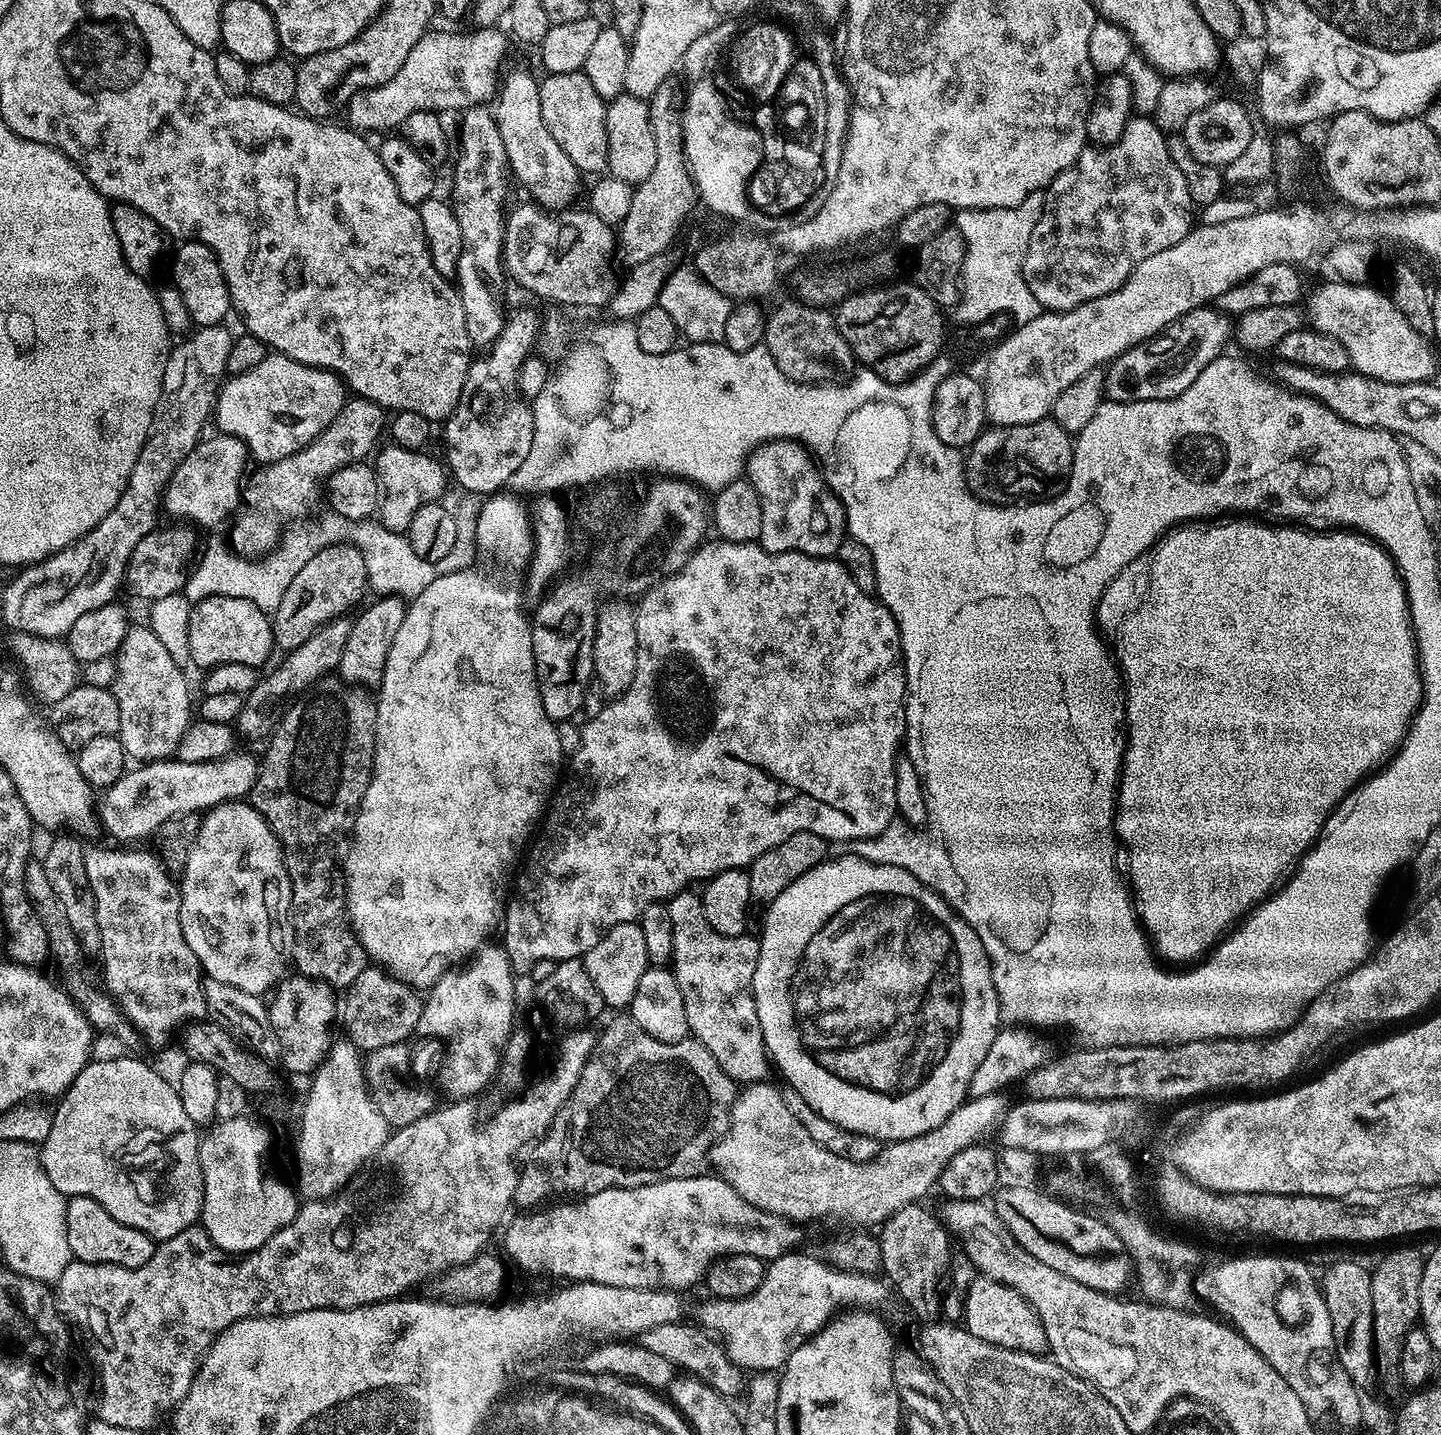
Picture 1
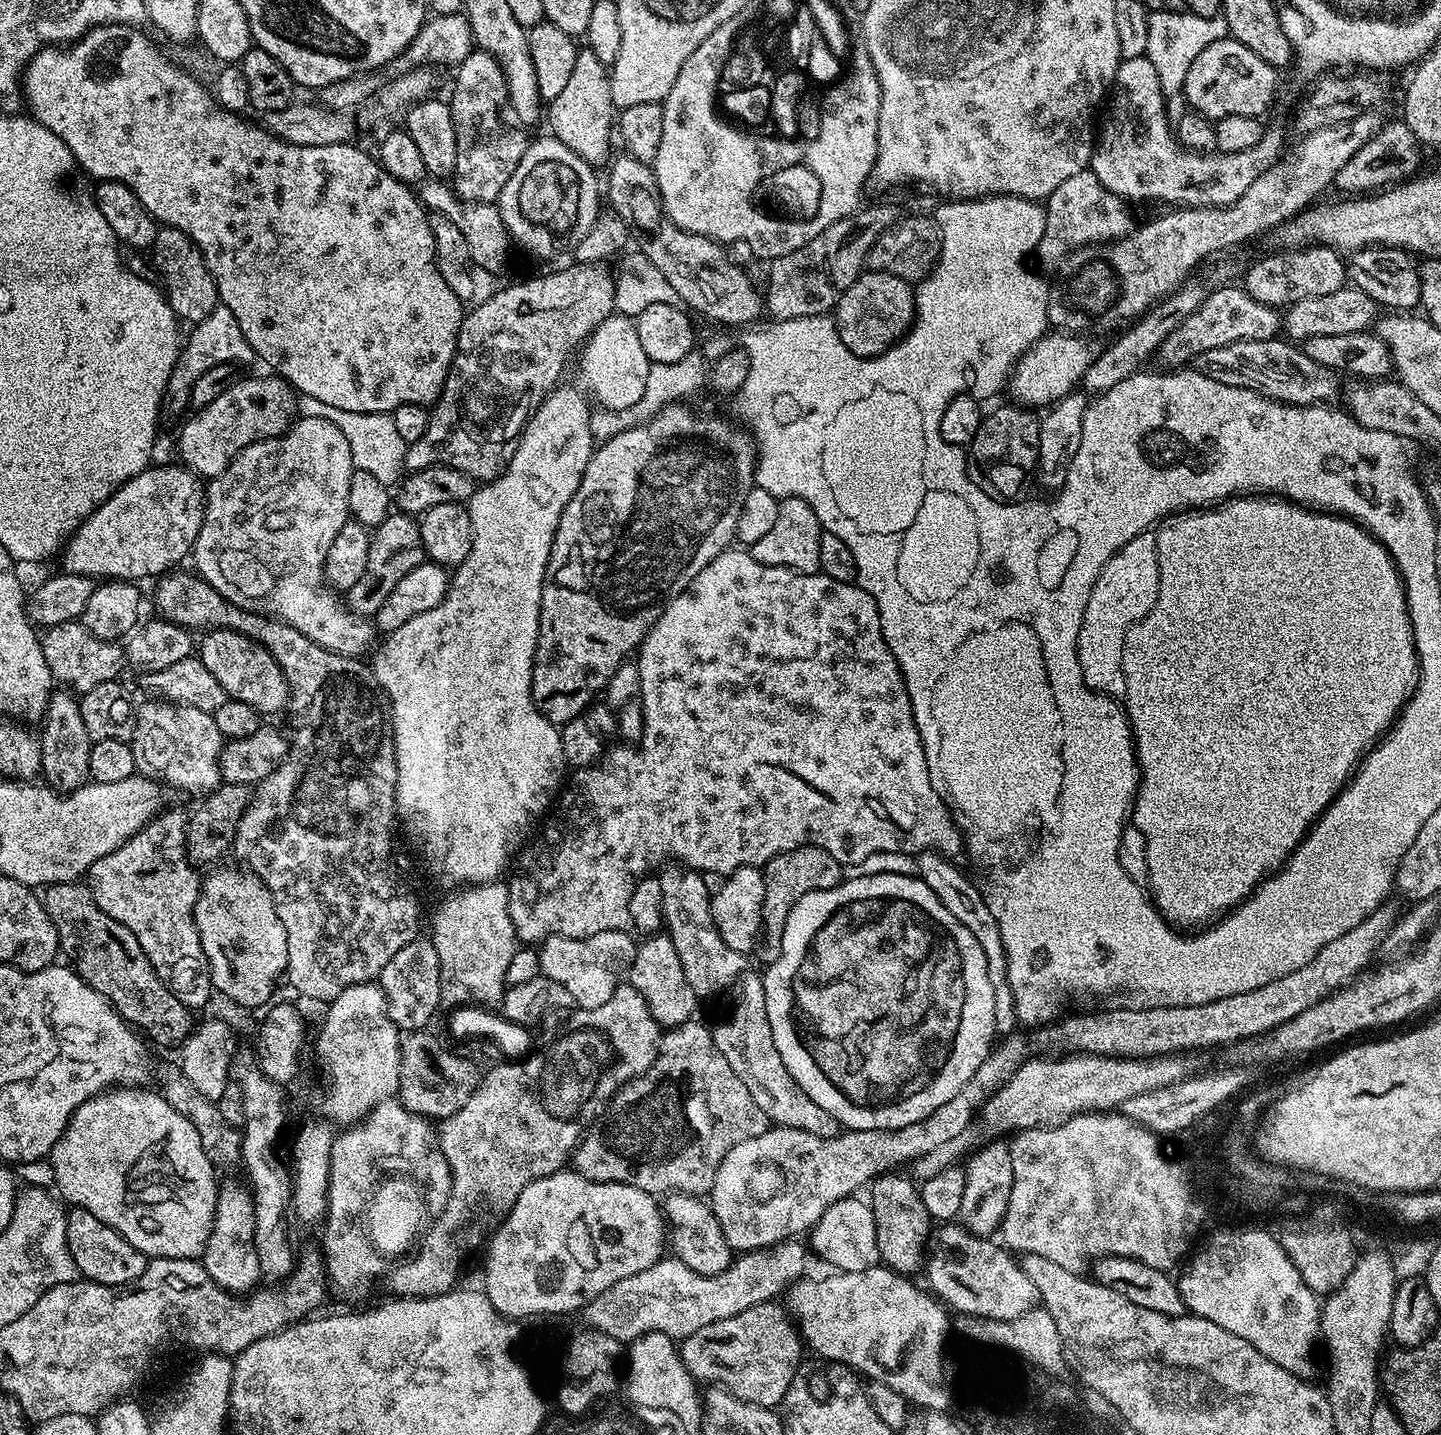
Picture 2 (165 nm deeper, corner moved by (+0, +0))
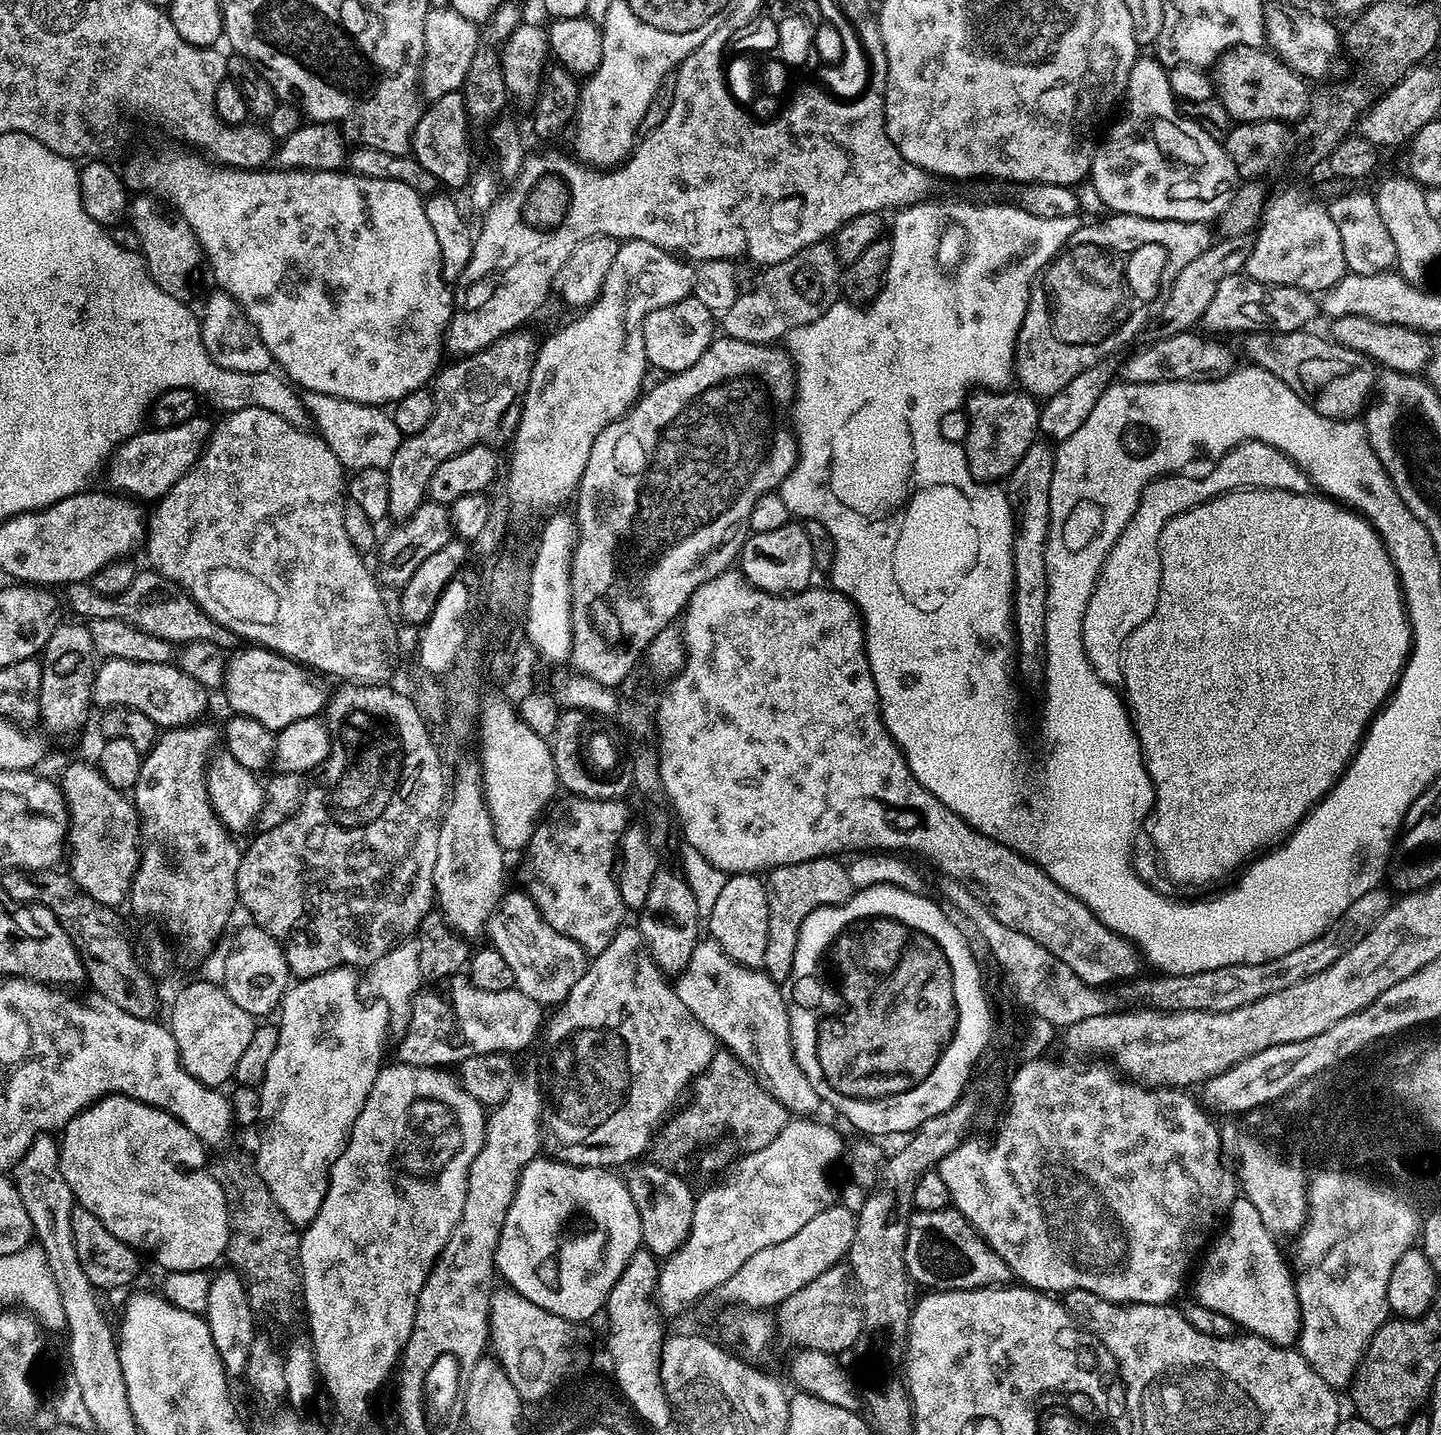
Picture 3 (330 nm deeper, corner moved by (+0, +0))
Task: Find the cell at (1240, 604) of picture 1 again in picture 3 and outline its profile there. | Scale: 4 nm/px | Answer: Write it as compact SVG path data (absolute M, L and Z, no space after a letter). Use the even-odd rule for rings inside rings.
M1245 488L1245 489L1243 489L1243 490L1241 490L1241 491L1239 491L1239 492L1228 492L1228 493L1227 493L1227 494L1226 494L1226 495L1224 495L1224 496L1216 496L1216 497L1214 497L1214 498L1213 498L1213 500L1212 500L1212 501L1210 501L1210 502L1209 502L1209 503L1207 503L1207 504L1200 504L1200 505L1199 505L1199 506L1198 506L1198 507L1197 507L1197 508L1196 508L1196 509L1194 509L1194 510L1193 510L1193 511L1191 511L1191 512L1183 512L1183 513L1182 513L1182 515L1180 515L1180 516L1175 516L1175 518L1173 518L1173 520L1171 520L1171 521L1170 521L1170 522L1166 522L1166 526L1165 526L1165 527L1164 527L1164 529L1163 529L1163 530L1162 530L1162 538L1161 538L1161 539L1160 539L1160 561L1161 561L1161 562L1162 562L1162 582L1161 582L1161 583L1160 583L1160 593L1159 593L1159 594L1158 594L1158 606L1154 606L1154 614L1150 614L1150 618L1146 618L1146 622L1142 622L1142 626L1138 626L1138 627L1137 627L1137 628L1135 628L1135 630L1133 630L1133 632L1132 632L1132 633L1131 633L1131 634L1130 634L1130 638L1126 638L1126 642L1125 642L1125 643L1124 643L1124 658L1123 658L1123 661L1122 661L1122 667L1123 667L1123 670L1124 670L1124 682L1123 682L1123 685L1122 685L1122 688L1123 688L1123 691L1124 691L1124 692L1125 692L1125 693L1126 693L1126 704L1127 704L1127 707L1128 707L1128 708L1129 708L1129 709L1130 709L1130 716L1131 716L1131 719L1132 719L1132 720L1133 720L1133 721L1134 721L1134 727L1135 727L1135 730L1136 730L1136 738L1137 738L1137 740L1139 740L1139 741L1140 741L1140 748L1141 748L1141 749L1142 749L1142 750L1143 750L1143 752L1144 752L1144 769L1145 769L1145 770L1146 770L1146 771L1148 771L1148 777L1149 777L1149 778L1150 778L1150 779L1152 779L1152 795L1153 795L1153 797L1154 797L1154 799L1153 799L1153 801L1152 801L1152 803L1151 803L1151 805L1150 805L1150 813L1151 813L1151 812L1152 812L1152 844L1153 844L1153 846L1154 846L1154 847L1156 847L1156 848L1157 848L1157 850L1158 850L1158 851L1160 851L1160 856L1161 856L1161 858L1162 858L1162 859L1164 859L1164 868L1165 868L1165 870L1166 870L1166 871L1168 871L1168 876L1169 876L1169 878L1170 878L1170 879L1172 879L1172 880L1173 880L1173 882L1174 882L1174 883L1176 883L1176 884L1185 884L1185 886L1186 886L1186 887L1188 887L1188 888L1204 888L1204 887L1206 887L1206 886L1207 886L1207 884L1216 884L1216 883L1218 883L1218 882L1219 882L1219 880L1224 880L1224 879L1226 879L1226 878L1227 878L1227 876L1228 876L1228 875L1230 875L1230 874L1231 874L1231 872L1232 872L1232 871L1234 871L1234 870L1235 870L1235 868L1236 868L1236 867L1238 867L1238 866L1239 866L1239 864L1241 864L1241 866L1244 866L1244 865L1247 865L1247 864L1248 864L1248 863L1249 863L1249 861L1251 861L1251 860L1252 860L1252 859L1253 859L1253 857L1255 857L1255 856L1256 856L1256 855L1257 855L1257 854L1260 854L1260 853L1263 853L1263 852L1264 852L1264 851L1265 851L1265 849L1267 849L1267 848L1268 848L1268 847L1269 847L1269 846L1272 846L1272 845L1275 845L1275 844L1276 844L1276 843L1277 843L1277 841L1279 841L1279 840L1280 840L1280 839L1281 839L1281 838L1284 838L1284 837L1287 837L1287 836L1288 836L1288 835L1289 835L1289 833L1291 833L1291 832L1292 832L1292 831L1293 831L1293 829L1295 829L1295 827L1296 827L1296 825L1297 825L1297 824L1299 824L1299 823L1300 823L1300 821L1301 821L1301 820L1303 820L1303 819L1304 819L1304 817L1305 817L1305 816L1307 816L1307 815L1308 815L1308 813L1309 813L1309 812L1311 812L1311 811L1312 811L1312 809L1313 809L1313 807L1314 807L1314 806L1315 806L1315 805L1317 805L1317 804L1319 804L1319 803L1320 803L1320 801L1321 801L1321 800L1323 800L1323 799L1324 799L1324 797L1325 797L1325 796L1327 796L1327 795L1328 795L1328 793L1329 793L1329 792L1331 792L1331 791L1332 791L1332 789L1333 789L1333 787L1334 787L1334 785L1335 785L1335 783L1336 783L1336 781L1337 781L1337 780L1339 780L1339 779L1340 779L1340 777L1341 777L1341 776L1343 776L1343 775L1344 775L1344 773L1345 773L1345 771L1346 771L1346 769L1347 769L1347 767L1348 767L1348 765L1349 765L1349 764L1351 764L1351 763L1352 763L1352 761L1353 761L1353 759L1354 759L1354 757L1355 757L1355 755L1356 755L1356 753L1357 753L1357 751L1358 751L1358 749L1359 749L1359 747L1360 747L1360 745L1361 745L1361 743L1362 743L1362 741L1363 741L1363 739L1364 739L1364 737L1365 737L1365 735L1366 735L1366 733L1367 733L1367 731L1368 731L1368 729L1369 729L1369 727L1370 727L1370 725L1371 725L1371 723L1372 723L1372 721L1373 721L1373 719L1374 719L1374 717L1375 717L1375 716L1376 716L1376 715L1377 715L1377 713L1379 713L1379 712L1380 712L1380 711L1381 711L1381 708L1382 708L1382 705L1383 705L1383 704L1384 704L1384 703L1385 703L1385 701L1387 701L1387 700L1388 700L1388 699L1389 699L1389 697L1391 697L1391 695L1392 695L1392 693L1393 693L1393 691L1394 691L1394 689L1395 689L1395 687L1396 687L1396 685L1397 685L1397 683L1398 683L1398 681L1399 681L1399 679L1400 679L1400 673L1401 673L1401 672L1403 672L1403 671L1404 671L1404 665L1405 665L1405 664L1407 664L1407 662L1408 662L1408 654L1409 654L1409 651L1410 651L1410 649L1411 649L1411 646L1412 646L1412 629L1411 629L1411 627L1410 627L1410 625L1409 625L1409 622L1408 622L1408 614L1407 614L1407 611L1406 611L1406 609L1405 609L1405 606L1404 606L1404 598L1403 598L1403 595L1402 595L1402 589L1401 589L1401 587L1400 587L1400 577L1399 577L1399 576L1397 576L1397 575L1396 575L1396 568L1395 568L1395 566L1393 566L1393 565L1392 565L1392 560L1391 560L1391 559L1390 559L1390 557L1388 557L1388 550L1387 550L1387 548L1385 548L1385 546L1384 546L1384 541L1383 541L1383 540L1381 540L1381 538L1380 538L1380 536L1379 536L1379 535L1378 535L1378 534L1377 534L1377 533L1376 533L1376 530L1375 530L1375 528L1373 528L1373 527L1372 527L1372 525L1371 525L1371 524L1369 524L1369 523L1368 523L1368 521L1367 521L1367 520L1365 520L1365 519L1363 519L1363 518L1358 518L1358 516L1357 516L1357 513L1355 513L1355 512L1353 512L1353 511L1351 511L1351 510L1349 510L1349 509L1348 509L1348 508L1347 508L1347 507L1344 507L1344 506L1341 506L1341 505L1340 505L1340 504L1339 504L1339 503L1337 503L1337 501L1335 501L1335 500L1333 500L1333 499L1331 499L1331 498L1325 498L1325 497L1324 497L1324 496L1323 496L1323 495L1320 495L1320 494L1309 494L1309 495L1307 495L1307 496L1303 496L1303 495L1302 495L1302 494L1290 494L1290 493L1289 493L1289 492L1287 492L1287 491L1286 491L1286 490L1270 490L1270 489L1269 489L1269 488Z

